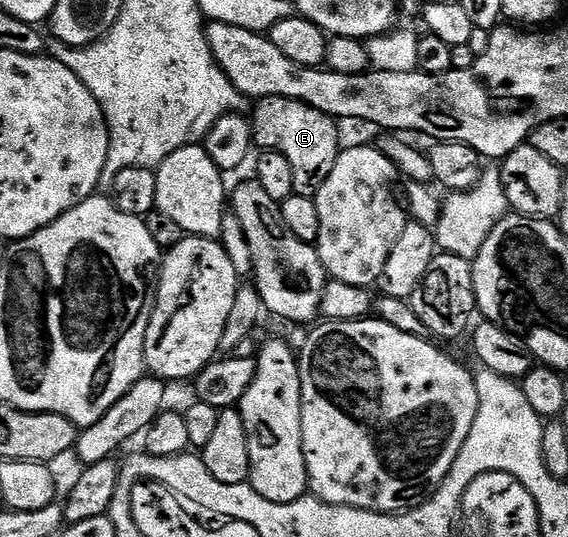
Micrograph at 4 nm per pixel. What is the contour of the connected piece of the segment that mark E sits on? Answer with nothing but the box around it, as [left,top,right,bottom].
[252,98,339,198]

